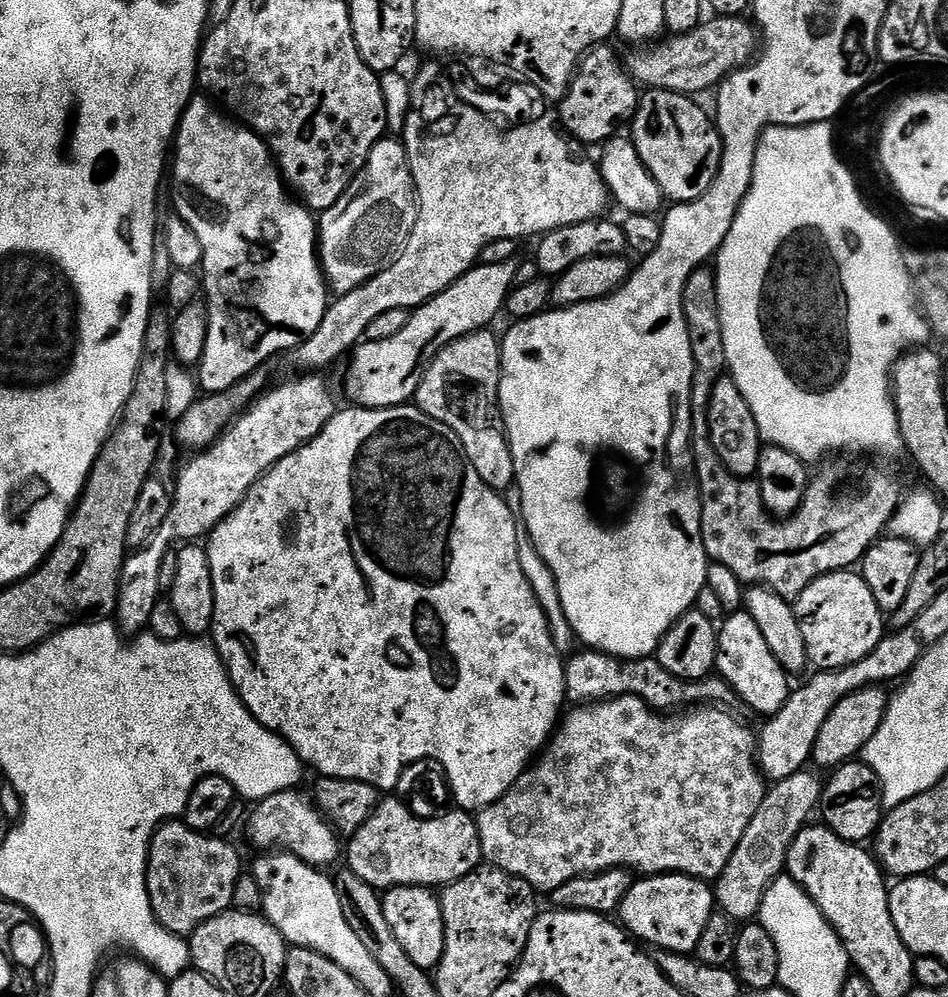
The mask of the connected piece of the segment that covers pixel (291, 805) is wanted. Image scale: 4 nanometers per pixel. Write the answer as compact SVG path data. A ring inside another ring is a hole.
M291 788L278 794L270 794L270 798L259 801L252 812L252 817L248 820L248 836L256 844L261 844L261 849L275 850L277 852L289 852L291 856L296 856L302 862L311 864L314 868L327 869L327 864L332 864L342 856L342 840L335 828L325 820L316 806L316 801L311 795L300 792L296 788Z

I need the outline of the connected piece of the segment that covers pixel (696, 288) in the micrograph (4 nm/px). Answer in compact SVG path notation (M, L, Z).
M711 267L698 269L686 282L686 290L682 294L682 310L686 318L686 326L690 330L690 346L694 354L694 378L692 379L692 455L696 469L696 484L700 487L700 525L702 526L702 542L713 564L727 566L746 586L759 586L777 592L783 600L792 602L803 594L806 586L810 586L826 572L842 572L859 565L868 553L868 549L885 535L891 525L892 516L900 507L902 491L896 476L888 468L879 468L871 464L868 458L853 458L848 454L840 454L828 458L815 469L805 490L804 500L793 516L783 520L774 518L772 513L764 509L759 483L755 479L735 476L722 466L714 446L710 442L710 422L708 407L710 394L714 386L725 375L726 346L722 338L722 318L718 310L718 294L716 293L716 274Z

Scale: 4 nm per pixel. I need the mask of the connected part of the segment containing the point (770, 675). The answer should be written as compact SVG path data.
M747 610L733 612L719 625L718 654L716 655L716 672L720 679L728 683L728 687L736 693L737 701L741 705L753 708L763 718L771 718L786 706L790 695L788 688L789 673L774 658L770 646L766 646L766 638L762 638L762 630L750 618Z

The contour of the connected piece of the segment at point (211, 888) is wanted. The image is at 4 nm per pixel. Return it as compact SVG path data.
M165 822L157 828L156 833L152 836L152 845L148 847L148 893L150 894L152 909L156 915L156 921L160 923L163 928L170 930L176 936L182 936L185 938L191 937L192 933L198 930L198 926L202 926L210 918L221 916L221 914L232 908L234 882L238 882L238 878L242 875L242 868L240 868L240 856L234 849L231 848L230 845L227 844L226 841L219 840L218 837L212 835L216 834L196 832L183 822Z

